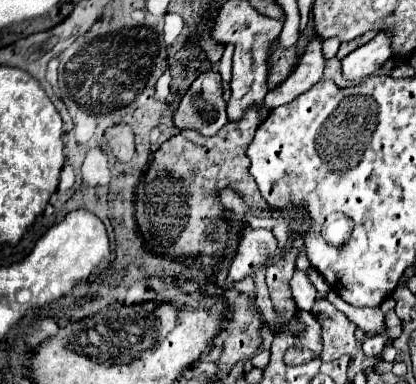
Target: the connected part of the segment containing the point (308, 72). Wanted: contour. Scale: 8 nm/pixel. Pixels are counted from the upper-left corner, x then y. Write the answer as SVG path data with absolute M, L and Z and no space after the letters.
M315 34L305 52L301 54L293 74L283 82L283 86L271 90L267 96L265 96L265 106L271 110L279 104L285 104L285 102L291 102L293 98L297 98L301 92L309 90L311 86L315 86L315 82L321 80L321 74L323 74L323 66L325 66L325 60L321 56L321 44L323 40Z

